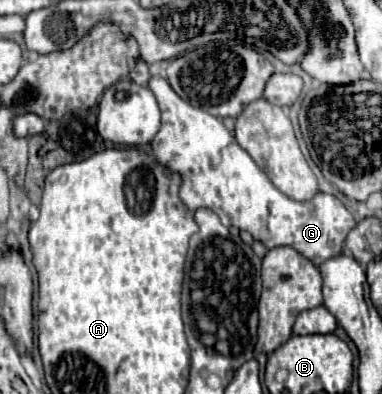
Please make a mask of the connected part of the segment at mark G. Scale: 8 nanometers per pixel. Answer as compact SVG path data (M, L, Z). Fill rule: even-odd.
M151 78L149 90L155 94L161 110L161 128L151 146L155 158L165 168L181 174L183 184L179 196L189 212L209 208L219 216L223 226L235 226L249 232L269 250L277 246L293 246L315 266L321 266L321 262L343 252L345 238L357 222L335 196L319 192L307 202L287 198L237 144L235 124L233 132L229 132L223 124L223 116L211 116L205 110L191 106L179 98L163 78Z

